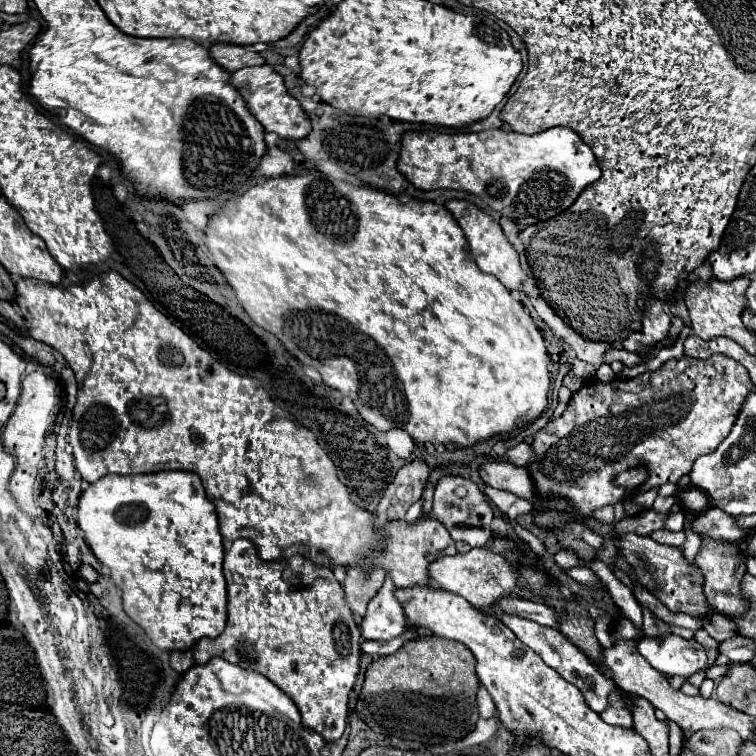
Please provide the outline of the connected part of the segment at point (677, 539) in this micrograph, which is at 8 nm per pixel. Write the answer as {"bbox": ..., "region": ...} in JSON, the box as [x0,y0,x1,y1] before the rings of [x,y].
{"bbox":[651,529,685,547],"region":[[[661,529],[661,531],[653,531],[653,533],[651,533],[651,539],[655,539],[657,543],[663,543],[663,545],[671,545],[671,547],[683,547],[683,543],[685,543],[685,533],[683,533],[683,531],[673,533],[673,531]]]}

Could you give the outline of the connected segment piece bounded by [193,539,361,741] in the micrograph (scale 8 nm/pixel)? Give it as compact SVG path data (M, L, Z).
M237 539L225 553L223 573L229 595L227 627L219 637L205 637L193 647L195 663L203 665L211 657L223 657L229 663L265 675L293 699L307 727L315 729L325 741L337 741L347 725L347 695L359 673L361 633L333 571L311 563L303 555L293 555L293 567L287 565L285 577L285 565L281 561L263 561L249 539Z

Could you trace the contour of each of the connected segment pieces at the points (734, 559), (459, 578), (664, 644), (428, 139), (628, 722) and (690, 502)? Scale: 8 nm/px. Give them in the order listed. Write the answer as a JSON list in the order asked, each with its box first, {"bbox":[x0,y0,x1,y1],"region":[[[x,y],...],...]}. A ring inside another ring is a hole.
[{"bbox":[695,537,747,615],"region":[[[701,537],[701,549],[695,555],[695,563],[701,569],[705,577],[705,597],[713,609],[719,613],[729,615],[739,615],[747,609],[745,599],[741,597],[741,577],[745,575],[745,555],[741,553],[737,543],[727,543],[721,539],[711,539],[711,537]]]},{"bbox":[429,547,517,607],"region":[[[475,547],[469,553],[457,553],[453,557],[441,557],[429,565],[429,573],[433,583],[437,583],[441,589],[447,589],[451,593],[457,593],[465,597],[473,607],[485,607],[495,605],[499,597],[511,595],[511,591],[517,585],[517,573],[515,569],[501,557],[495,555],[483,547]]]},{"bbox":[637,635,707,677],"region":[[[663,635],[661,639],[643,637],[637,641],[639,653],[665,675],[691,677],[699,669],[705,669],[707,653],[695,641],[687,641],[677,635]]]},{"bbox":[397,127,601,231],"region":[[[553,127],[537,135],[521,135],[503,129],[481,133],[405,133],[401,139],[401,161],[397,167],[403,177],[421,191],[461,189],[481,197],[493,211],[515,221],[521,231],[567,211],[577,201],[581,191],[601,177],[601,169],[591,147],[585,145],[583,139],[569,127]]]},{"bbox":[599,691,633,729],"region":[[[617,691],[617,693],[609,693],[609,707],[607,707],[605,711],[601,711],[599,717],[601,717],[605,723],[609,723],[609,725],[633,729],[633,717],[631,717],[629,709],[623,705],[619,691]]]},{"bbox":[679,487,709,515],"region":[[[689,487],[687,491],[679,493],[679,501],[681,501],[681,505],[683,505],[685,509],[695,511],[697,515],[699,515],[701,511],[709,509],[709,497],[705,497],[705,493],[701,493],[701,491],[695,489],[695,487]]]}]

